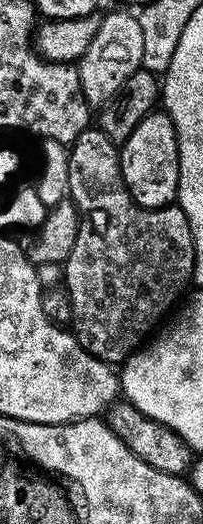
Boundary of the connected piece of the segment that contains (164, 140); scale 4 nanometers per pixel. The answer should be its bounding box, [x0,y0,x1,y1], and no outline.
[118,108,180,210]

